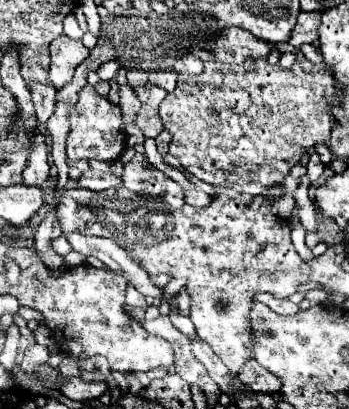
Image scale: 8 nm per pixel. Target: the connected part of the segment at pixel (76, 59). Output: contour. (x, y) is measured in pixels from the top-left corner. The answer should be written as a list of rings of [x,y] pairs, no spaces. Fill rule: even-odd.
[[[60,35],[58,39],[52,41],[50,55],[52,55],[52,63],[50,63],[48,81],[52,87],[62,89],[72,81],[74,69],[90,55],[90,51],[82,45],[82,41],[74,41],[66,35]]]

